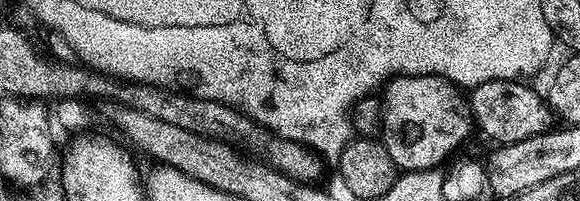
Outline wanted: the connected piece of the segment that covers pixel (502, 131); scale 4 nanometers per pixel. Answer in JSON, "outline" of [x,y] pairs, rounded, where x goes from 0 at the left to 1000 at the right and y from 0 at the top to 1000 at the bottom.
{"outline":[[[852,398],[850,408],[829,408],[817,423],[809,458],[809,512],[812,527],[812,567],[817,612],[840,677],[848,677],[853,692],[855,721],[883,716],[884,706],[898,706],[898,687],[912,687],[924,677],[934,657],[945,652],[953,557],[940,512],[938,483],[928,478],[916,438],[907,438],[907,413],[895,398]]]}

